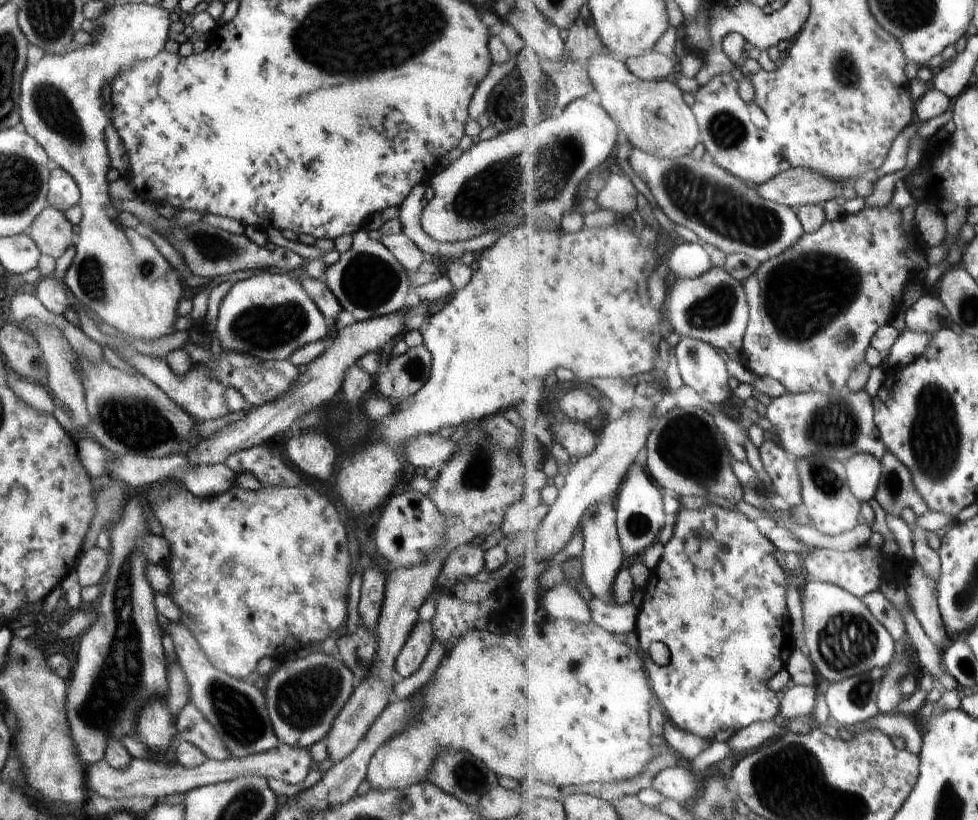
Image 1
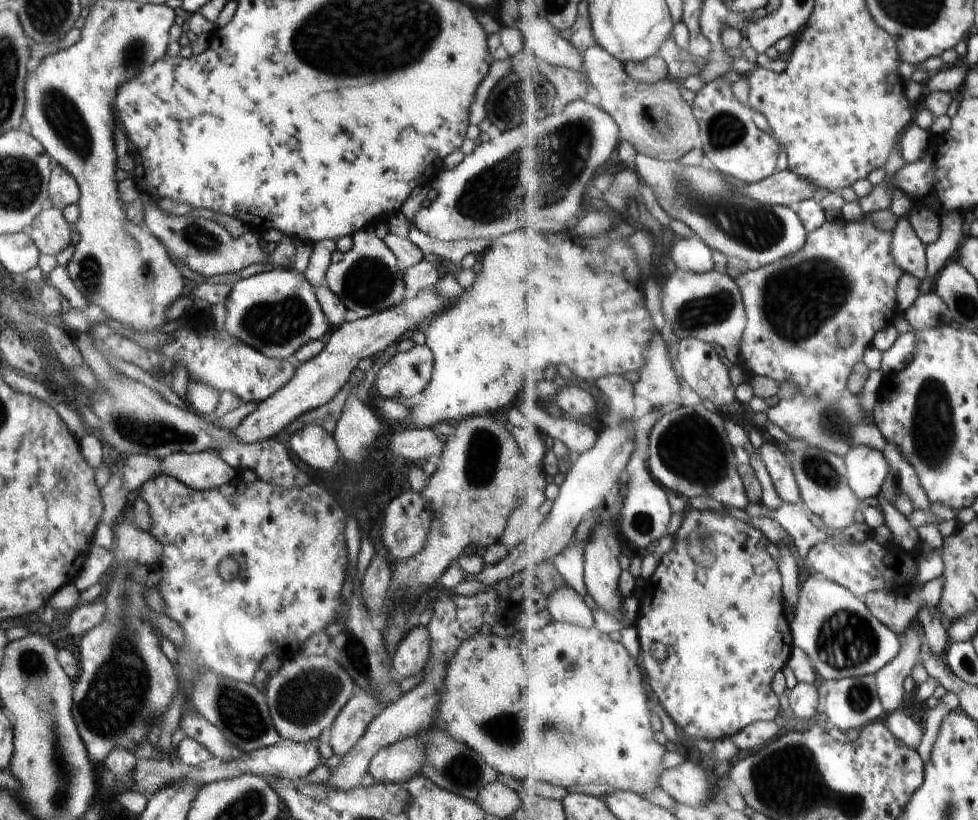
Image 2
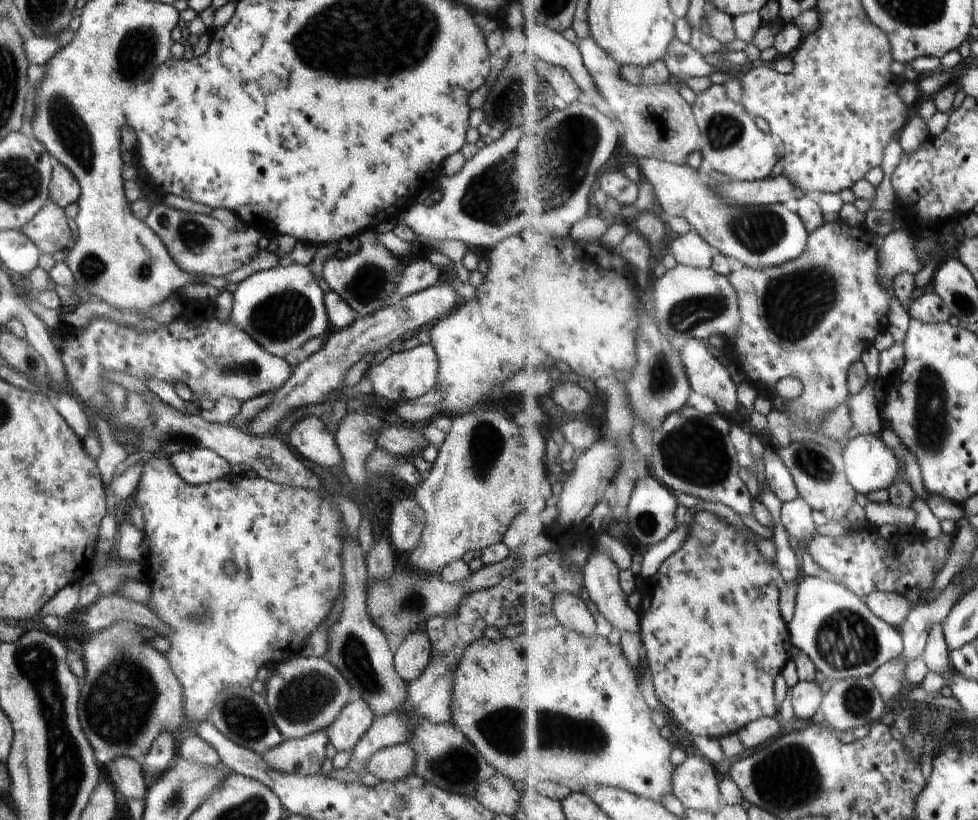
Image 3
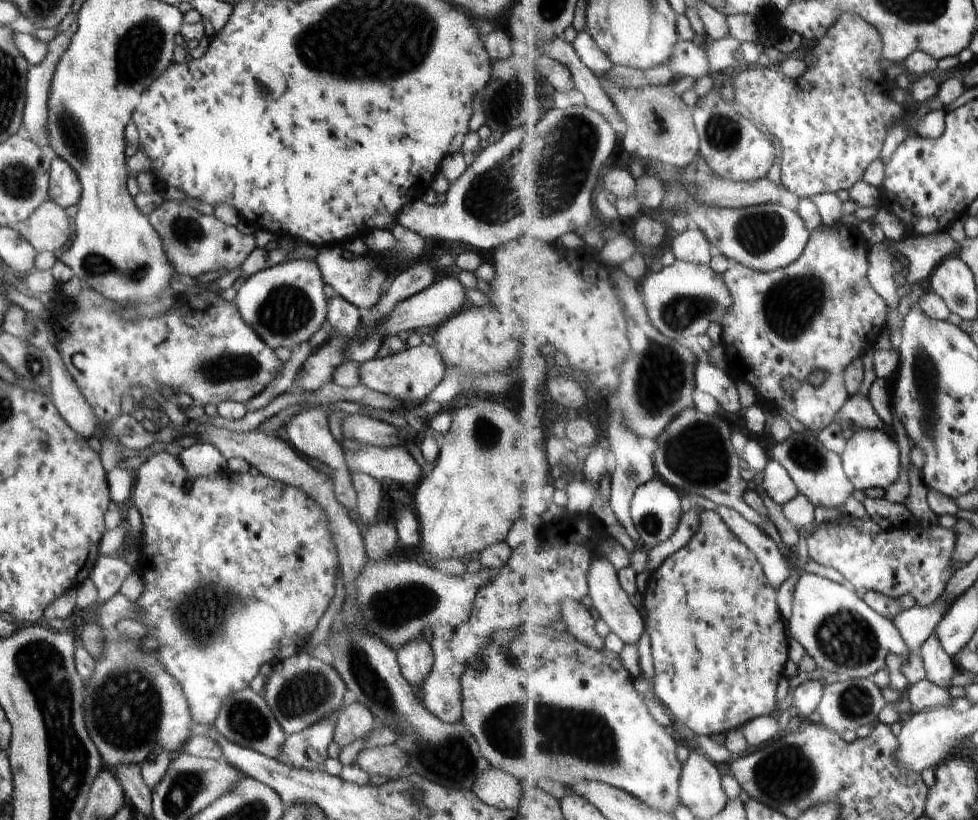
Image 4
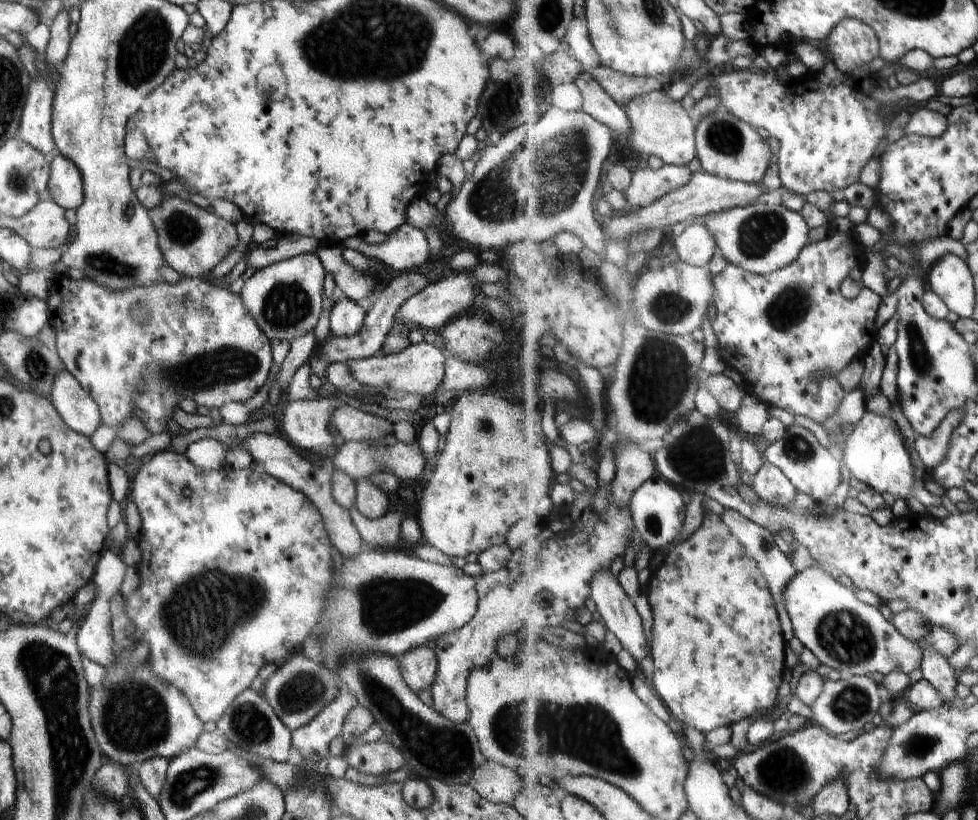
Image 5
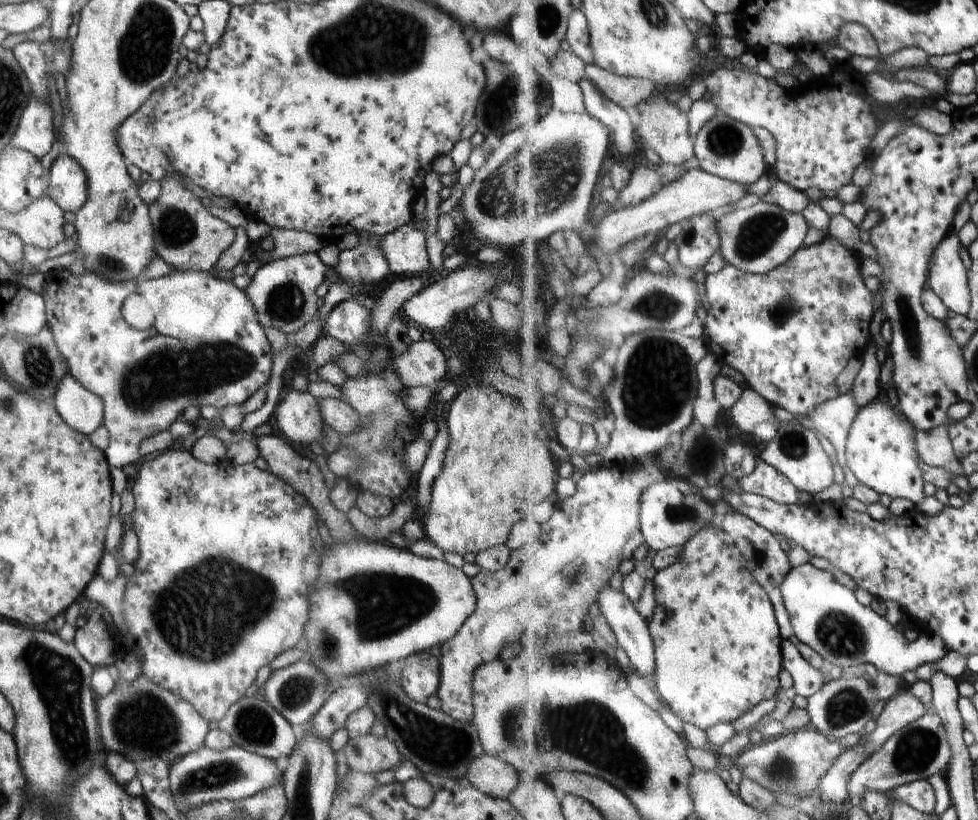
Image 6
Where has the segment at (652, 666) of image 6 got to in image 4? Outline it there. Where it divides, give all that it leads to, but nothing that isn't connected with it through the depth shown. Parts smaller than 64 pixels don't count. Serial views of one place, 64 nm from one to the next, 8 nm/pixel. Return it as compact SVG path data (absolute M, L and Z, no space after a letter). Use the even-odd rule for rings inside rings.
M598 557L594 562L593 569L589 576L590 596L593 599L594 607L599 611L600 617L610 625L624 644L638 644L647 631L647 622L638 609L636 601L626 592L621 582L619 571L607 557Z

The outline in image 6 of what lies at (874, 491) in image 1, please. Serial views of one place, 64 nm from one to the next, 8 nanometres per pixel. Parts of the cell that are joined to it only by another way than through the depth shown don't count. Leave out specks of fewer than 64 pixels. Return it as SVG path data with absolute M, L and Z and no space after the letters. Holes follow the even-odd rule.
M873 402L865 405L860 410L856 422L854 422L847 446L847 466L854 472L860 483L867 484L880 492L893 498L908 498L915 504L926 499L924 492L924 470L920 464L921 454L918 450L916 434L917 428L910 422L902 409L896 410L892 404L886 402Z

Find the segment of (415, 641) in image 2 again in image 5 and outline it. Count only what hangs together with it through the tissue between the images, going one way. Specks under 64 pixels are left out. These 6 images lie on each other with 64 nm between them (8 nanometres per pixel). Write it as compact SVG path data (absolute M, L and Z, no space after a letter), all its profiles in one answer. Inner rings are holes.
M427 645L406 650L397 660L404 682L415 694L428 690L430 684L434 684L438 661L434 651Z

